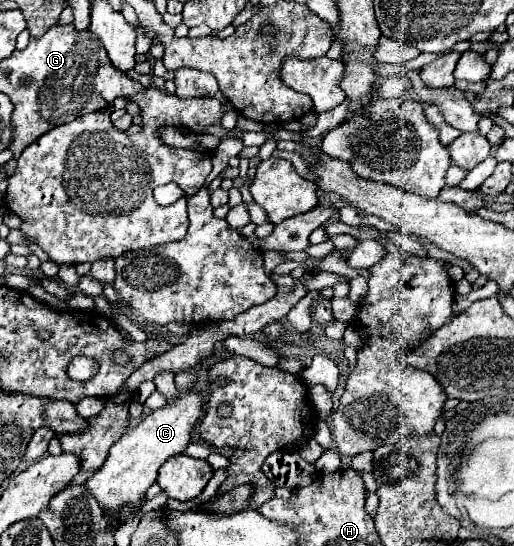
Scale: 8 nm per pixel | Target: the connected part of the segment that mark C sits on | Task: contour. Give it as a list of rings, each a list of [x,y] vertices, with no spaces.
[[[184,391],[182,397],[176,397],[162,409],[152,411],[136,427],[128,429],[128,433],[120,441],[112,445],[106,463],[98,469],[94,477],[84,483],[90,493],[100,501],[100,507],[108,517],[114,517],[118,509],[126,503],[138,503],[146,489],[156,481],[158,469],[166,463],[166,459],[170,455],[184,453],[192,439],[196,423],[200,423],[204,415],[204,403],[206,395],[202,391]]]

